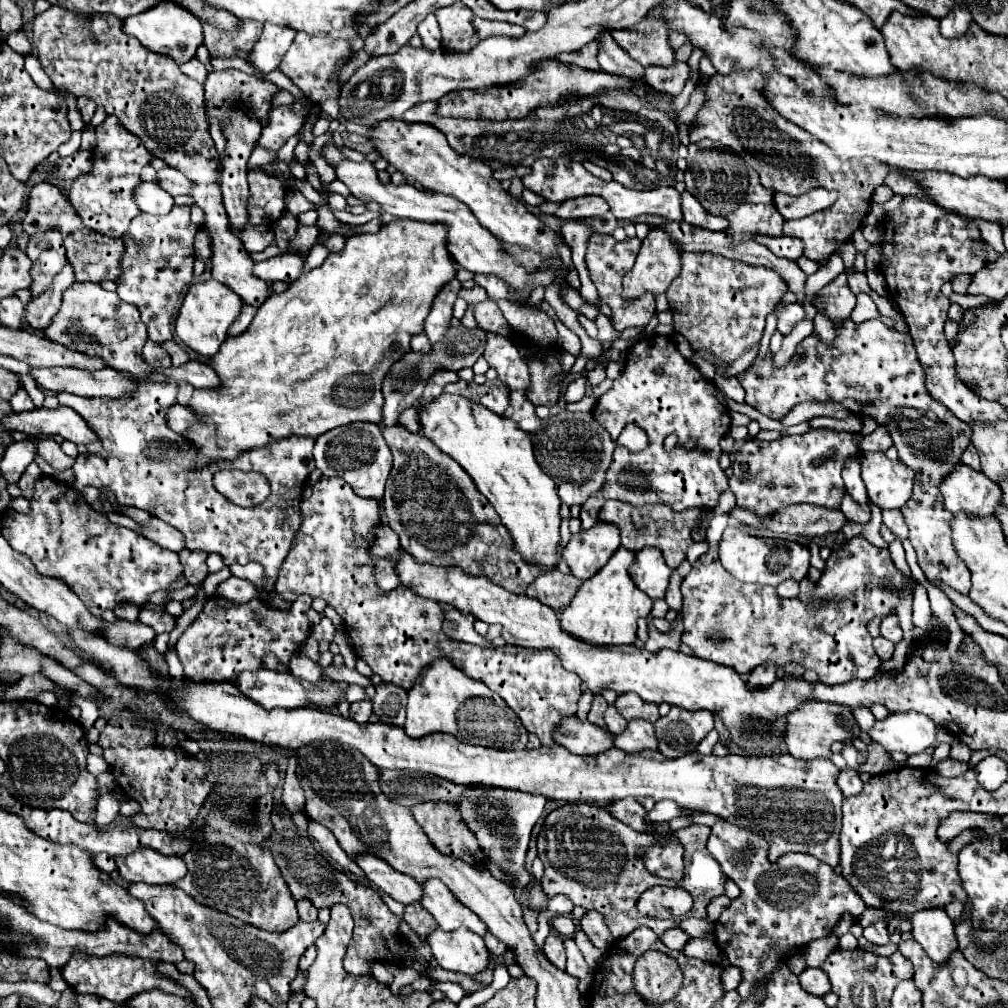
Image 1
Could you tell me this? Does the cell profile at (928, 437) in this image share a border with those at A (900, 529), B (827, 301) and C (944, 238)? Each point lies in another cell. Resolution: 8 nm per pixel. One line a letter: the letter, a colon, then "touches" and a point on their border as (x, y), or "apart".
A: touches (906, 523)
B: touches (842, 320)
C: touches (926, 385)

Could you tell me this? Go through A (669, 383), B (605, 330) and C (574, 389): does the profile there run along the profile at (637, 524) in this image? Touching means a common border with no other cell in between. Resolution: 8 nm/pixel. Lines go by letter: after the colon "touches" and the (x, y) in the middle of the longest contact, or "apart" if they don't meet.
A: touches (646, 505)
B: apart
C: apart

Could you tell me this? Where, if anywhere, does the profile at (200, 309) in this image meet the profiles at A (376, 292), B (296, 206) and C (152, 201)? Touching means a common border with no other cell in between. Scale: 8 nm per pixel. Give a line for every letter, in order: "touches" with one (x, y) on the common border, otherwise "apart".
A: touches (218, 349)
B: apart
C: apart

